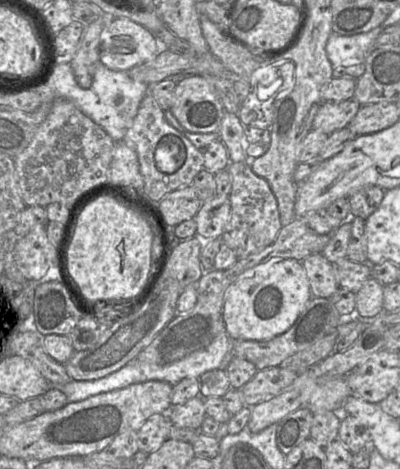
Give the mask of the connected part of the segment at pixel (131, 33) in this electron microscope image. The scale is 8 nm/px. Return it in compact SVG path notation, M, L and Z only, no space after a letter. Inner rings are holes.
M126 18L113 19L101 33L100 63L112 71L128 72L154 59L161 52L162 45L151 31Z

